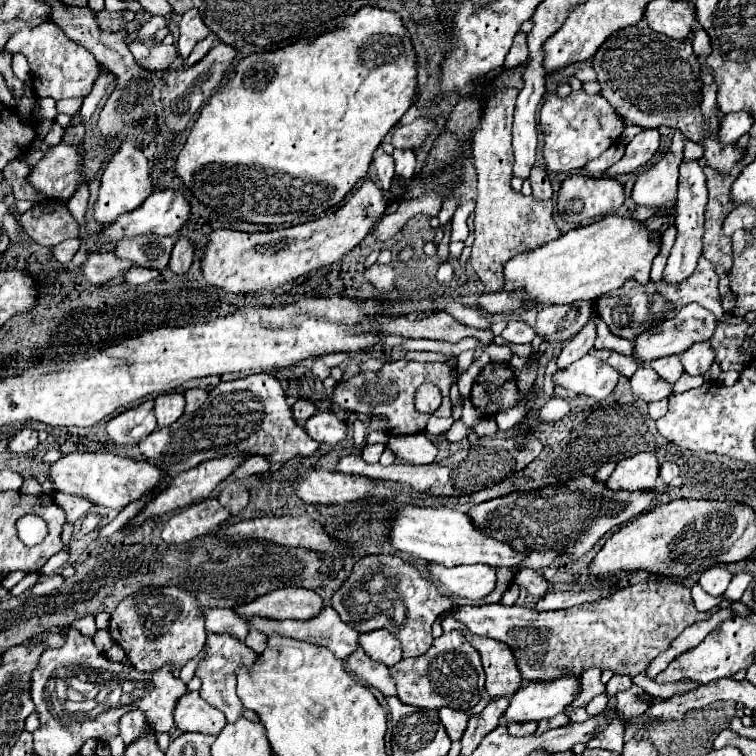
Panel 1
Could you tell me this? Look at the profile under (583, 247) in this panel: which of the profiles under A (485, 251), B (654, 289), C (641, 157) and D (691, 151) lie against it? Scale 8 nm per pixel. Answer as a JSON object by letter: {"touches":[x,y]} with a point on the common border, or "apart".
{"A":{"touches":[517,256]},"B":{"touches":[622,287]},"C":"apart","D":"apart"}

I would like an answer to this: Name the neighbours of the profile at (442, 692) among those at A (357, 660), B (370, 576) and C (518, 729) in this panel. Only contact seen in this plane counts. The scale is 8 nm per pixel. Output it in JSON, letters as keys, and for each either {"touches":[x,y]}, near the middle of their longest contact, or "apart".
{"A":{"touches":[393,680]},"B":{"touches":[420,653]},"C":"apart"}

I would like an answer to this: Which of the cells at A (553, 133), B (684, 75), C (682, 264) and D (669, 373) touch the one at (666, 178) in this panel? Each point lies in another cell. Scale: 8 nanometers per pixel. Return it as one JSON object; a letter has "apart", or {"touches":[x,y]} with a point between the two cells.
{"A":"apart","B":{"touches":[681,134]},"C":{"touches":[678,183]},"D":"apart"}

